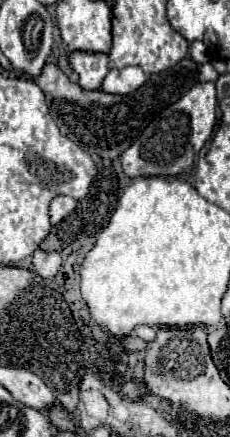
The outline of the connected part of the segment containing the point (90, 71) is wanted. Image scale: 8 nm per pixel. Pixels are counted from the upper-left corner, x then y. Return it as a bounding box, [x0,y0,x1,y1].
[69,52,109,90]

